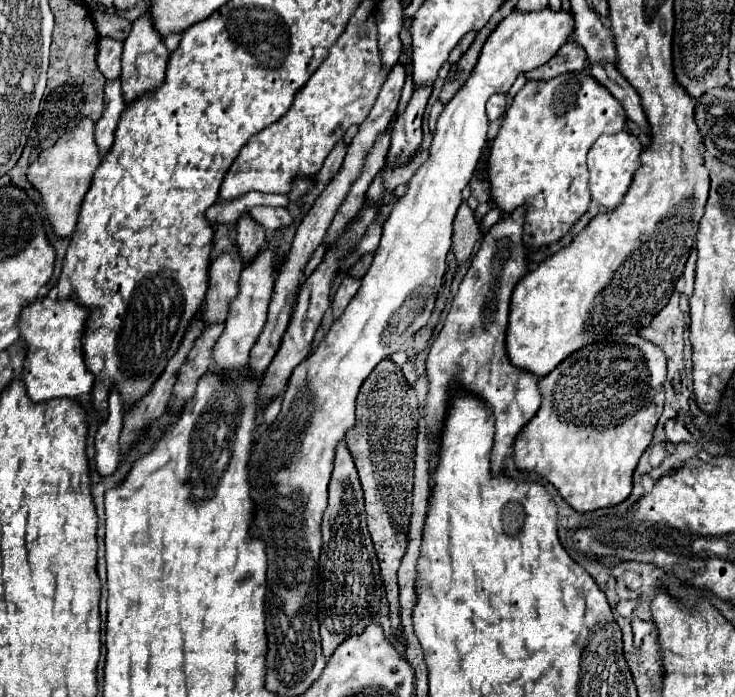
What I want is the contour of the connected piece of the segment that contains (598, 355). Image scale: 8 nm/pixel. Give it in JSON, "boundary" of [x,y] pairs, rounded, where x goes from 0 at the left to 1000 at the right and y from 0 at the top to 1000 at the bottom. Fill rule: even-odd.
{"boundary":[[[872,481],[834,484],[788,501],[747,538],[733,544],[739,578],[731,595],[701,630],[698,661],[703,673],[744,687],[785,736],[801,736],[848,722],[859,710],[861,676],[869,656],[883,641],[891,610],[902,593],[905,532],[907,521],[902,504]]]}

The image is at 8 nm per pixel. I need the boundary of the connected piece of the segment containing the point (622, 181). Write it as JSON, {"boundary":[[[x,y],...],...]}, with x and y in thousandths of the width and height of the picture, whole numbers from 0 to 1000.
{"boundary":[[[842,188],[837,194],[818,194],[807,211],[801,214],[799,222],[799,234],[801,234],[801,268],[804,268],[804,280],[812,291],[818,291],[820,297],[826,297],[829,303],[837,300],[848,280],[853,277],[859,260],[861,260],[861,248],[869,242],[872,228],[872,205],[867,197],[861,197],[856,188]]]}

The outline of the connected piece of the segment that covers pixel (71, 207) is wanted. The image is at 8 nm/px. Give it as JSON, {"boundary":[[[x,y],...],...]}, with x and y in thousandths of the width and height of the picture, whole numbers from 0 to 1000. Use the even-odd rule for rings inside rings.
{"boundary":[[[113,171],[99,188],[91,188],[72,211],[61,214],[37,242],[39,263],[56,277],[64,314],[78,340],[94,340],[102,331],[107,294],[124,265],[124,254],[137,234],[137,222],[129,208],[129,176]]]}

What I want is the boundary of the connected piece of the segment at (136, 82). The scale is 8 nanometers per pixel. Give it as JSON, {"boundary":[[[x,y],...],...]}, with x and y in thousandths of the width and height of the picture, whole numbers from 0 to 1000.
{"boundary":[[[197,19],[192,22],[178,42],[178,50],[167,62],[167,82],[165,82],[165,128],[167,128],[167,142],[170,148],[181,148],[184,142],[195,139],[197,133],[211,131],[222,113],[224,113],[224,90],[230,85],[230,73],[224,70],[224,62],[219,50],[211,44],[205,33],[205,22]]]}

